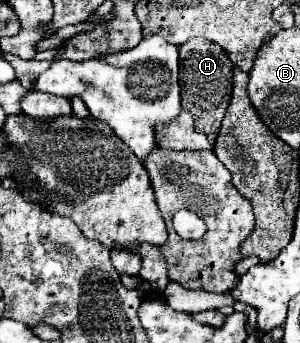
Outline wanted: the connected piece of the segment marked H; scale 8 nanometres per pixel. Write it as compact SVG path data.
M190 38L188 42L184 42L180 46L180 90L182 90L182 108L194 116L194 128L206 134L210 144L214 144L220 130L220 122L224 118L224 112L232 96L232 62L228 54L218 44L206 38Z

